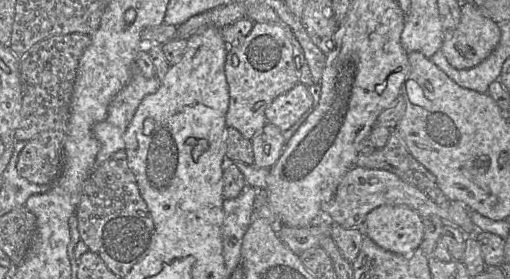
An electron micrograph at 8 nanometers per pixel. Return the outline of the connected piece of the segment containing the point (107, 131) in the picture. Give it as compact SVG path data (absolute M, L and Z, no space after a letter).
M133 64L133 74L130 81L118 92L111 101L107 117L95 124L93 133L100 144L96 157L96 165L100 165L119 150L125 150L124 134L131 123L141 101L155 93L161 85L157 76L145 78L138 72L138 66Z

